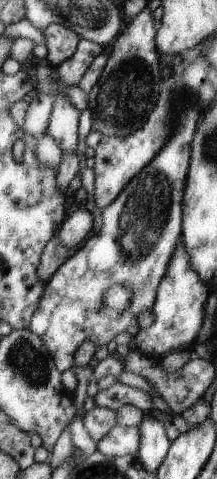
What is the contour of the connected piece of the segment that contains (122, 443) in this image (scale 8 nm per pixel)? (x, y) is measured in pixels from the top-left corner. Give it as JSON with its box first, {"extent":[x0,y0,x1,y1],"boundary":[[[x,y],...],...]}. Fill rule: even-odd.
{"extent":[95,425,139,457],"boundary":[[[114,425],[106,434],[95,442],[95,450],[107,457],[121,457],[135,454],[139,444],[137,426],[125,427]]]}

